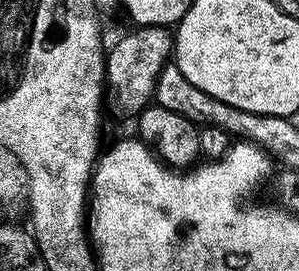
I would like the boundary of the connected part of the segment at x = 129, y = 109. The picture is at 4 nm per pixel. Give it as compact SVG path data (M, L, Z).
M169 27L132 28L113 48L108 48L105 57L105 82L110 96L117 98L113 111L117 115L136 117L144 107L154 102L159 73L175 55L175 35Z

